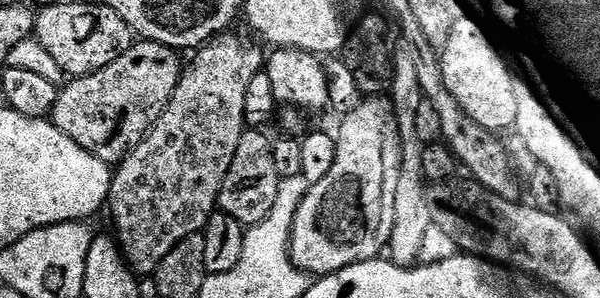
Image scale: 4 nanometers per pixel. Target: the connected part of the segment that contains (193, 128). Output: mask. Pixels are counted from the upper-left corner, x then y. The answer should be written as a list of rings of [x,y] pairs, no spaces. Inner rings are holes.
[[[217,36],[210,42],[205,42],[191,55],[192,63],[183,67],[178,84],[166,104],[166,108],[159,114],[156,121],[152,124],[152,129],[145,134],[144,139],[136,146],[132,147],[123,158],[120,159],[112,175],[112,183],[109,184],[108,197],[106,201],[106,210],[112,213],[112,226],[114,237],[119,245],[120,253],[125,262],[137,275],[151,275],[157,264],[170,252],[170,248],[177,246],[182,240],[186,240],[191,234],[198,234],[203,231],[204,226],[208,223],[209,214],[213,213],[218,206],[218,195],[220,192],[220,181],[224,178],[224,173],[229,168],[229,162],[234,154],[234,148],[238,146],[238,140],[244,135],[246,125],[244,118],[244,109],[246,103],[247,85],[256,73],[262,70],[266,58],[262,53],[259,54],[254,47],[248,42],[243,42],[240,38],[228,38],[229,36]]]

